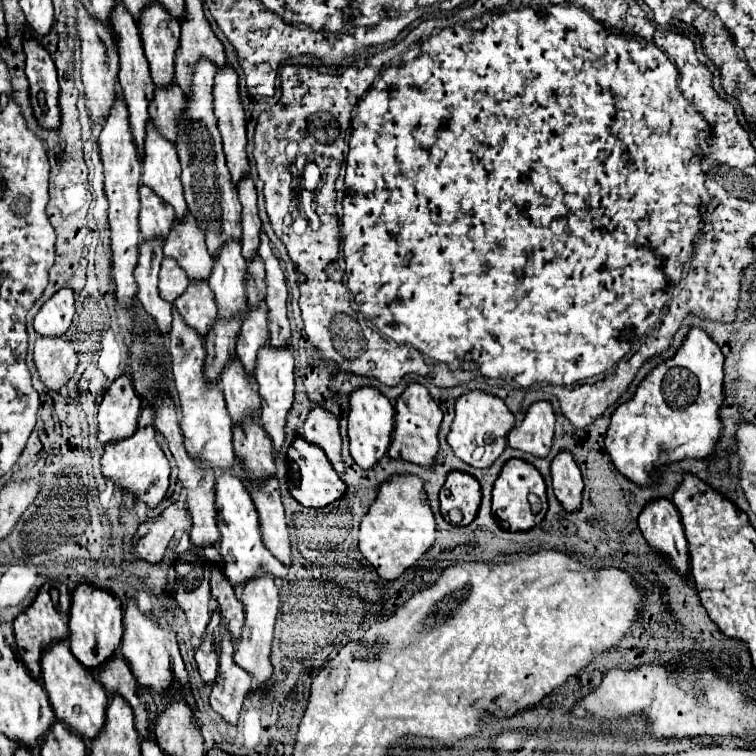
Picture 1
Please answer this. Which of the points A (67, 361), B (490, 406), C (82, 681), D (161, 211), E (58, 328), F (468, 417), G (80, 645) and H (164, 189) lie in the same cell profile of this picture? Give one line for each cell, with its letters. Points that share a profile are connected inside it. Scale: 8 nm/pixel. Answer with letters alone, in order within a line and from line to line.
A
B F
C
D
E
G
H

